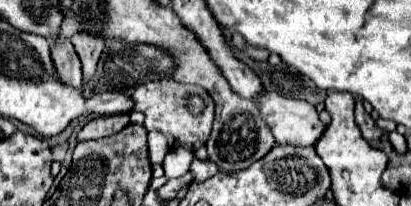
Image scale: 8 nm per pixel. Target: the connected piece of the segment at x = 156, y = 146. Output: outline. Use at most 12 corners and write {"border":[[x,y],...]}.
{"border":[[159,131],[149,133],[149,159],[163,163],[169,145]]}

